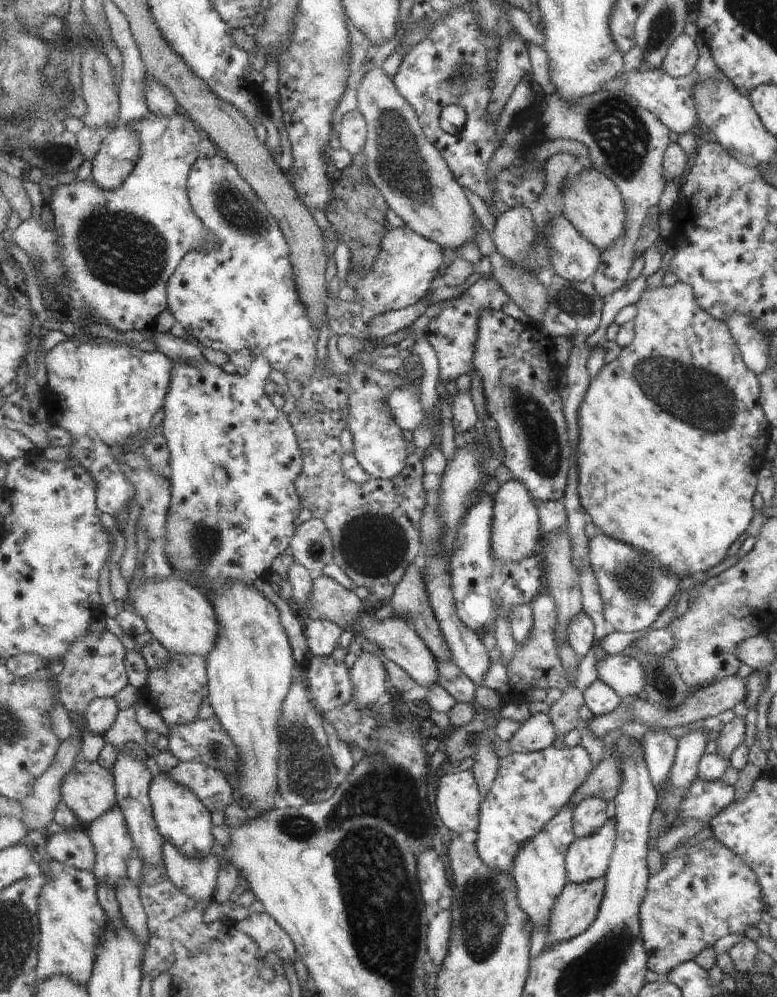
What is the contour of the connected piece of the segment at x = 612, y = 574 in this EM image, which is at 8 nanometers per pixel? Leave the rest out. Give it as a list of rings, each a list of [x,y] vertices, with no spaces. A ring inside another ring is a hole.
[[[602,533],[591,539],[589,542],[589,560],[593,564],[593,572],[597,576],[597,584],[599,584],[599,594],[601,594],[604,606],[604,617],[614,626],[615,631],[621,632],[637,632],[649,628],[657,618],[659,613],[663,612],[673,597],[678,596],[679,576],[673,576],[665,566],[661,566],[649,552],[643,552],[629,546],[617,538]]]

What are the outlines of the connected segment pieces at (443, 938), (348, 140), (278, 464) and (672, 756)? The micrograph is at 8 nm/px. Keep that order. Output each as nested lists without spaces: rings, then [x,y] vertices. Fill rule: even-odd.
[[[438,910],[429,920],[428,954],[435,966],[441,966],[449,954],[453,918],[450,910]]]
[[[357,108],[342,116],[337,132],[341,148],[347,150],[352,157],[366,149],[368,124]]]
[[[257,356],[246,375],[227,374],[222,367],[217,367],[207,360],[197,360],[197,362],[195,360],[193,362],[182,360],[180,362],[173,362],[171,386],[169,386],[169,392],[167,392],[167,398],[165,398],[165,404],[162,409],[164,420],[161,424],[161,433],[167,439],[172,459],[170,464],[170,481],[172,482],[171,504],[168,512],[165,552],[167,552],[167,560],[172,566],[172,571],[177,574],[177,577],[187,581],[194,587],[197,587],[197,582],[215,586],[217,580],[223,582],[227,578],[241,580],[241,582],[253,586],[257,578],[261,578],[261,576],[264,576],[263,574],[271,571],[271,564],[273,564],[273,560],[277,556],[290,553],[289,548],[292,544],[292,538],[295,536],[297,530],[295,520],[301,514],[303,507],[296,482],[304,470],[304,458],[300,442],[297,440],[295,434],[295,429],[289,420],[289,415],[283,413],[281,409],[275,408],[275,404],[271,402],[269,394],[265,392],[265,382],[269,380],[271,369],[271,364],[269,364],[269,360],[265,356]],[[217,468],[225,470],[228,477],[226,486],[225,484],[219,484],[215,480],[215,470]]]
[[[650,729],[644,738],[645,760],[651,772],[653,786],[659,791],[669,780],[676,761],[679,739],[663,729]]]

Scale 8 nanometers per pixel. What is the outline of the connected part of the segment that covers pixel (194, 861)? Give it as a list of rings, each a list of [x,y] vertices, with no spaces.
[[[163,840],[163,862],[173,884],[195,900],[207,900],[207,904],[214,900],[213,896],[217,892],[218,858],[218,852],[189,858],[179,852],[177,846]]]

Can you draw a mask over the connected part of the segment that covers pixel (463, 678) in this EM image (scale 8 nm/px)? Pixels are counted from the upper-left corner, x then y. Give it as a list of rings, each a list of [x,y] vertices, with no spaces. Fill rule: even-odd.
[[[437,661],[437,682],[441,685],[458,703],[473,702],[476,700],[478,685],[461,670],[455,662]]]

